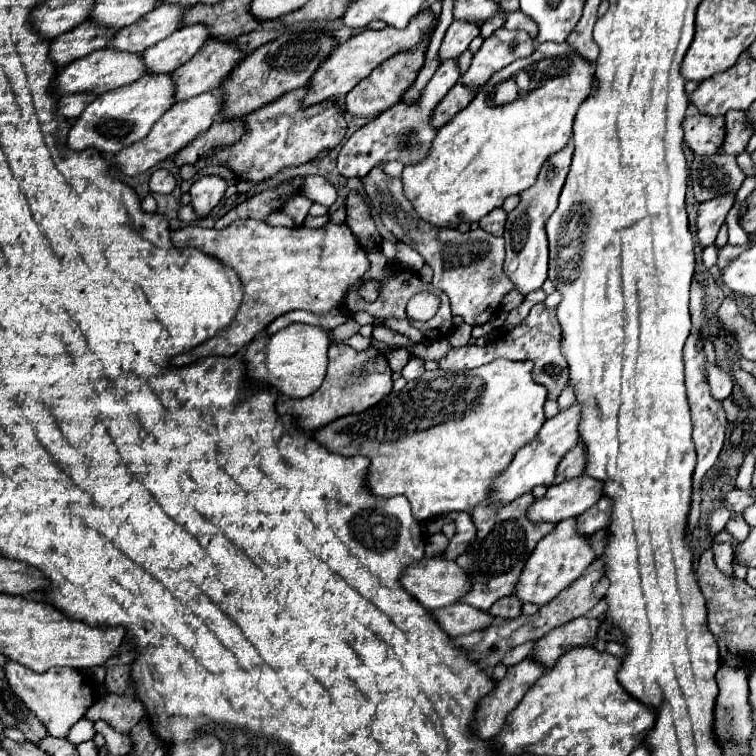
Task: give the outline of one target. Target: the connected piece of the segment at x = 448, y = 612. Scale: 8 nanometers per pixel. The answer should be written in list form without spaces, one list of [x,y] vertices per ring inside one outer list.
[[[463,602],[439,608],[433,612],[433,616],[441,624],[441,628],[453,638],[471,634],[475,630],[485,630],[487,626],[491,626],[495,622],[495,616],[491,616],[489,612],[475,610],[473,606],[463,604]]]

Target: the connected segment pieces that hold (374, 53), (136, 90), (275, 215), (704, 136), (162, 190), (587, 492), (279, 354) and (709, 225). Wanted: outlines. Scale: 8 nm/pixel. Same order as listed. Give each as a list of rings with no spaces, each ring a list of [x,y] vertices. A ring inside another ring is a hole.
[[[423,10],[421,14],[417,14],[407,28],[397,30],[393,26],[385,26],[383,30],[363,30],[361,34],[353,36],[351,40],[339,44],[339,48],[327,58],[327,62],[323,62],[323,66],[319,66],[319,70],[315,72],[315,76],[309,82],[309,94],[305,98],[305,106],[323,102],[327,98],[337,98],[337,96],[345,96],[347,92],[351,92],[363,78],[367,78],[371,74],[371,70],[375,70],[377,66],[381,66],[387,58],[399,54],[399,52],[409,52],[415,50],[425,36],[431,36],[435,26],[439,24],[439,16],[431,14],[431,10]]]
[[[145,74],[137,82],[97,96],[71,126],[67,144],[71,150],[85,150],[93,146],[103,154],[117,154],[119,150],[139,142],[139,138],[149,134],[151,126],[173,104],[175,104],[175,84],[171,82],[171,74]]]
[[[273,210],[273,212],[267,216],[265,222],[271,224],[271,226],[295,226],[293,220],[291,220],[289,216],[285,216],[281,210]]]
[[[689,114],[683,122],[683,128],[685,144],[693,150],[693,154],[719,154],[725,134],[723,116],[711,118],[707,114]]]
[[[159,168],[157,172],[153,172],[153,176],[149,180],[149,188],[155,194],[169,194],[169,192],[173,192],[175,184],[177,184],[177,178],[167,168]]]
[[[577,476],[571,482],[553,484],[543,498],[537,498],[527,516],[533,522],[561,522],[565,518],[583,514],[603,498],[603,482],[595,478]]]
[[[289,324],[273,336],[255,338],[243,350],[243,358],[247,362],[247,378],[251,380],[251,384],[273,386],[285,396],[305,398],[313,394],[325,378],[329,346],[331,342],[327,328],[309,324]]]
[[[721,194],[719,198],[713,198],[711,202],[703,202],[699,206],[697,238],[701,246],[711,246],[715,242],[717,232],[723,226],[725,216],[731,210],[733,202],[735,202],[735,194]]]

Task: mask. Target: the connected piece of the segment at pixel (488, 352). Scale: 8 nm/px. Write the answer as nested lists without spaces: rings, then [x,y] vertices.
[[[539,302],[531,308],[529,316],[507,332],[505,336],[497,338],[495,342],[489,342],[485,346],[463,346],[463,348],[453,348],[441,362],[439,366],[443,370],[467,370],[467,368],[477,368],[487,362],[493,362],[497,358],[507,358],[507,360],[531,360],[533,366],[533,380],[537,384],[543,384],[549,390],[549,400],[557,400],[561,390],[567,386],[567,360],[561,354],[561,334],[559,330],[559,320],[557,320],[557,308],[549,308],[545,302]]]

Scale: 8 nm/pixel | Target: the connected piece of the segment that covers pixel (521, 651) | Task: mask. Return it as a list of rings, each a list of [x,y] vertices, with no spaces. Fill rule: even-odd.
[[[533,641],[519,645],[510,651],[507,652],[505,657],[501,660],[502,664],[505,664],[507,667],[514,666],[519,663],[521,660],[527,657],[534,645]]]

